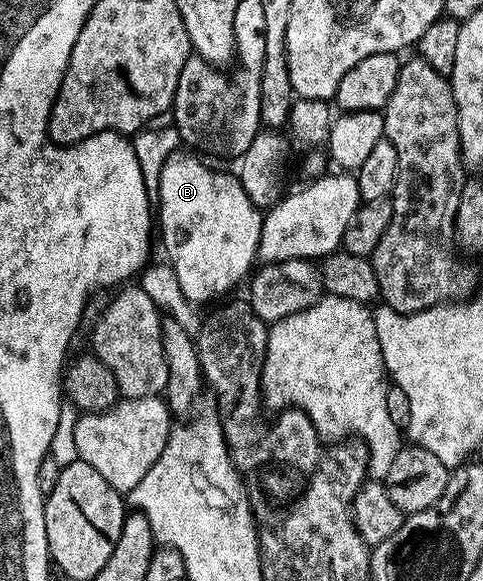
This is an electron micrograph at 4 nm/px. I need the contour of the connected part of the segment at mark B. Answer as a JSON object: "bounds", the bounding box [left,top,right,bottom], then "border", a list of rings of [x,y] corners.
{"bounds":[155,151,263,303],"border":[[[189,151],[172,153],[167,163],[163,163],[161,177],[155,186],[155,201],[156,204],[157,201],[161,204],[159,233],[161,229],[161,241],[165,244],[166,255],[169,256],[166,257],[167,263],[175,271],[175,279],[179,279],[182,295],[190,303],[213,300],[216,302],[229,295],[224,293],[231,292],[241,280],[245,281],[250,276],[254,268],[253,261],[258,260],[257,248],[263,220],[262,210],[253,205],[247,197],[237,175],[232,172],[224,173],[221,169],[212,169],[200,159],[202,160],[200,156]]]}

